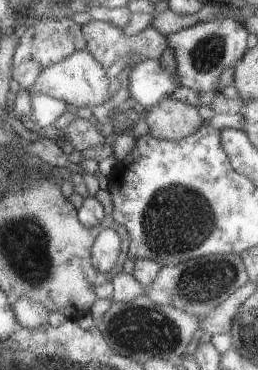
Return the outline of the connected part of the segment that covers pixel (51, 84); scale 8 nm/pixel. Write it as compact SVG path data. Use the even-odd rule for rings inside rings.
M89 48L83 49L83 51L75 51L73 55L69 55L65 61L56 63L45 69L41 73L41 77L27 89L29 94L39 93L39 95L48 95L70 103L71 105L77 105L77 107L92 109L97 105L110 102L114 94L115 86L114 82L108 75L108 70L104 65L101 65L100 61L97 61L96 57L93 57Z

